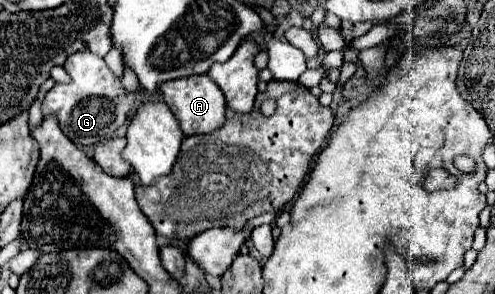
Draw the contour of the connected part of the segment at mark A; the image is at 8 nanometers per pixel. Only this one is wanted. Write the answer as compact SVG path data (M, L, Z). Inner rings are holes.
M207 73L195 75L195 77L181 77L181 79L171 79L161 85L161 93L165 97L167 107L173 111L177 117L183 135L199 135L199 133L211 133L219 129L225 121L225 97L221 89L211 81Z

